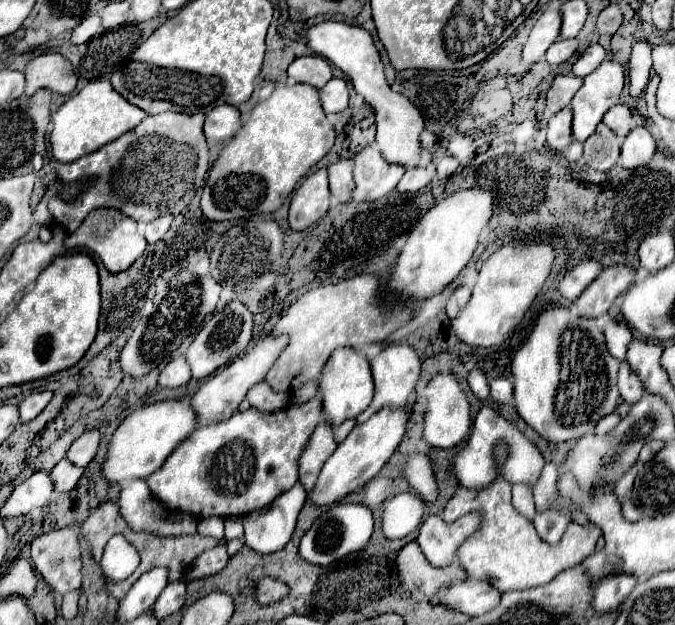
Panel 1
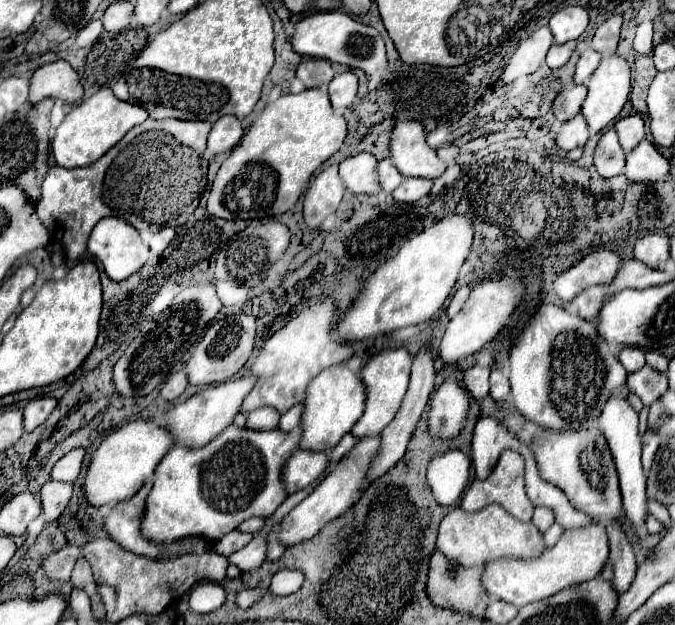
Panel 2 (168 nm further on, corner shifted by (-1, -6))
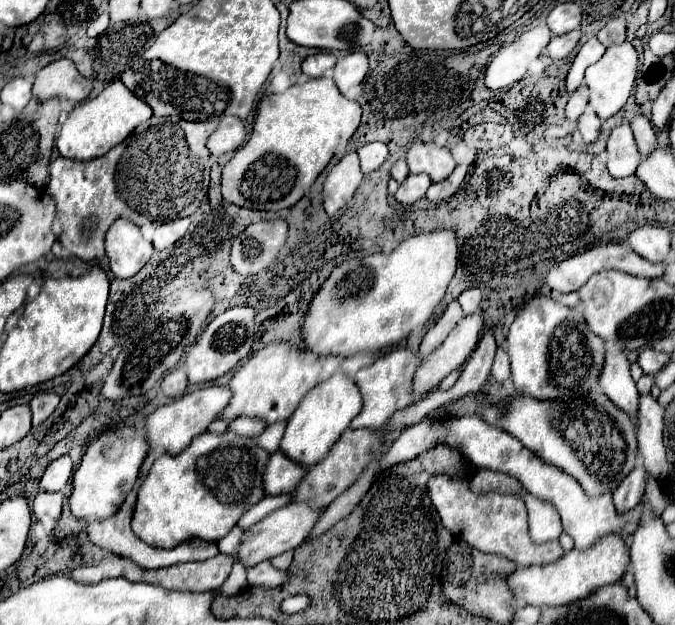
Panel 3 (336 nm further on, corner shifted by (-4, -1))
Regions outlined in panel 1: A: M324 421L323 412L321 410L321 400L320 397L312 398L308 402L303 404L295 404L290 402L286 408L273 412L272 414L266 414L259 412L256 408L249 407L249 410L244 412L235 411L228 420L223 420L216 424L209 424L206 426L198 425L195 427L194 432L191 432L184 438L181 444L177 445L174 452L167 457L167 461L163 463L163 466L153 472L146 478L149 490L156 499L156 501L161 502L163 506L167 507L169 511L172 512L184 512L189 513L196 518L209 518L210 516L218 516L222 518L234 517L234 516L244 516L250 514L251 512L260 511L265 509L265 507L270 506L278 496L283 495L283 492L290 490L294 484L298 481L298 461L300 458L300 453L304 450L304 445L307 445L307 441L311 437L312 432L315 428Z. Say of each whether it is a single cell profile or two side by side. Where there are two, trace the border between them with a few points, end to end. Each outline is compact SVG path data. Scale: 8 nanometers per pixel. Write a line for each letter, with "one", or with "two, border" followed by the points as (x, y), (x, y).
A: one

